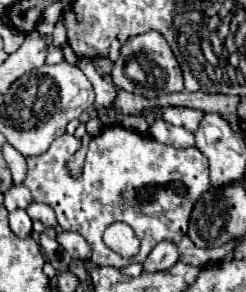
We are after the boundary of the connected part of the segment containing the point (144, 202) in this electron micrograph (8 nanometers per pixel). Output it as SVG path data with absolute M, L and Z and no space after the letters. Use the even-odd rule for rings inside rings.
M122 125L102 127L100 135L90 139L84 169L78 177L68 173L70 157L82 147L82 141L74 135L58 137L44 155L28 157L28 175L24 185L32 191L36 203L46 203L54 209L58 225L64 231L80 233L94 247L94 265L126 267L130 263L144 263L148 253L160 241L180 243L188 229L188 217L202 195L210 189L208 179L208 159L196 149L174 149L156 141L154 137L144 137L136 131L124 129ZM120 195L140 213L152 217L150 225L132 225L138 239L140 251L132 259L124 259L102 241L104 229L114 221L120 221ZM114 209L118 211L114 215Z

